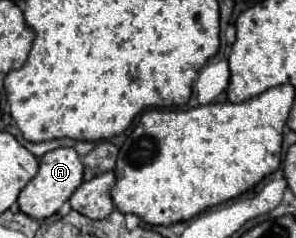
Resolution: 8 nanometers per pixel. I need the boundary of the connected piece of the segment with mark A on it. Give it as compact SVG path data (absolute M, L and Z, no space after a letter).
M56 148L52 152L46 152L40 158L38 174L28 182L28 186L18 196L20 210L34 220L46 220L54 216L62 208L62 204L72 196L72 192L82 184L82 176L84 176L84 166L74 148Z

